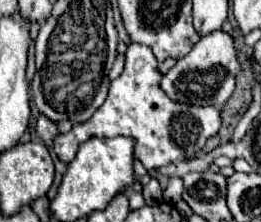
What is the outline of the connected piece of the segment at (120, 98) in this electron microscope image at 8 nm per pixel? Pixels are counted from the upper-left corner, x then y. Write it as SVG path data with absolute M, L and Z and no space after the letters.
M130 43L126 51L126 67L122 75L118 75L110 83L108 97L100 109L96 109L94 117L86 121L86 125L74 125L70 133L58 135L54 139L54 151L62 163L70 163L76 157L78 145L88 141L90 137L118 137L132 135L138 141L138 159L148 171L170 165L174 161L190 159L204 149L206 141L214 137L222 127L222 109L214 105L188 105L172 101L162 89L162 73L158 69L158 61L150 47L140 43Z

